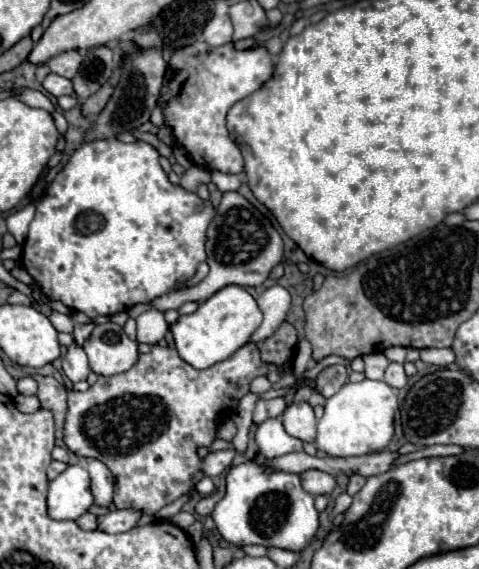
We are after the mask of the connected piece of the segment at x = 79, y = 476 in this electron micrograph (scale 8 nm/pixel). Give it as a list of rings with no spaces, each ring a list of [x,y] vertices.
[[[68,466],[48,488],[48,516],[52,520],[76,520],[94,504],[88,472],[82,466]]]

